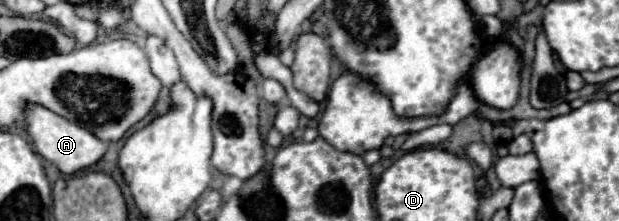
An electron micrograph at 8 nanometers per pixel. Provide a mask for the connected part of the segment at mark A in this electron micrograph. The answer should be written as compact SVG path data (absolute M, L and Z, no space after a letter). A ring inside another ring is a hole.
M25 104L25 124L27 124L27 134L31 136L35 150L45 160L53 162L67 176L87 166L93 166L107 152L107 144L101 142L97 136L93 136L89 130L65 120L63 116L57 116L55 112L49 112L47 108L41 108L39 104Z

